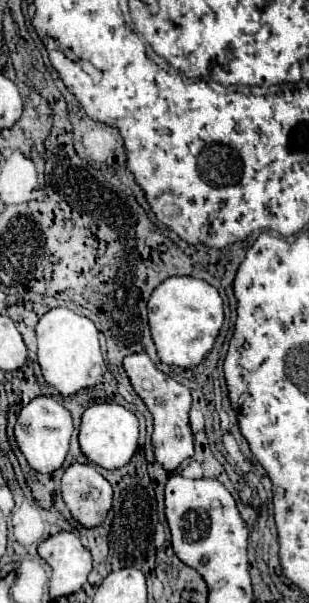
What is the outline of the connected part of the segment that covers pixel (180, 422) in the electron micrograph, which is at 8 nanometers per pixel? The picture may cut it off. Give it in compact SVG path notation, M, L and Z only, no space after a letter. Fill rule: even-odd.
M136 353L124 357L124 369L130 377L130 383L134 391L140 395L140 399L146 403L148 411L154 417L154 433L152 433L152 445L156 461L166 469L174 471L182 461L190 459L194 455L194 435L188 423L188 411L192 405L190 389L176 383L172 377L164 375L146 353Z

